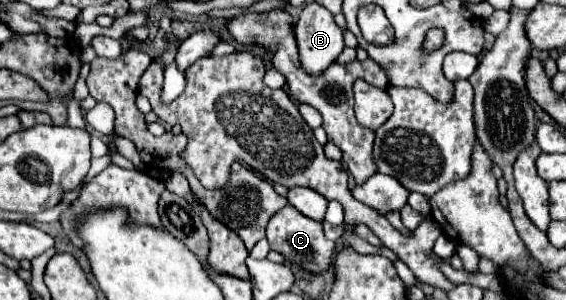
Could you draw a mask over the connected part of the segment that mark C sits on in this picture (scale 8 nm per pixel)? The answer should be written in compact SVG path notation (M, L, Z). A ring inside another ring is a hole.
M285 204L279 212L275 212L271 216L271 220L267 224L267 240L273 250L277 250L285 256L287 262L297 264L297 266L317 272L317 274L327 270L333 262L333 256L335 256L335 242L331 242L323 236L323 224L303 216L291 204Z

